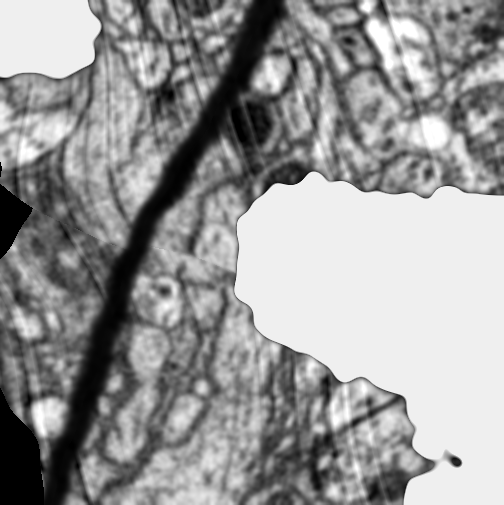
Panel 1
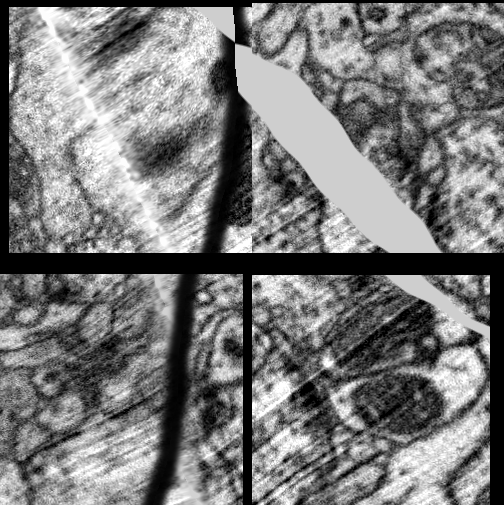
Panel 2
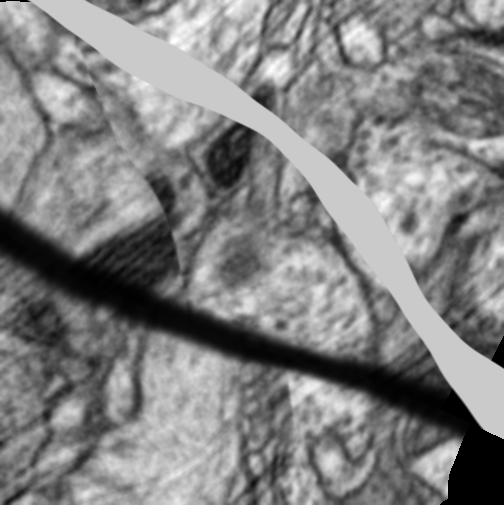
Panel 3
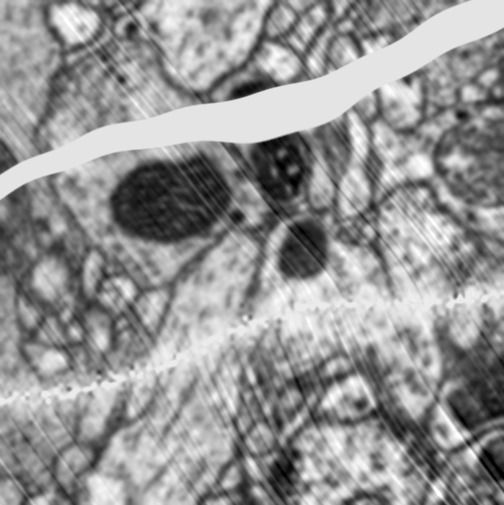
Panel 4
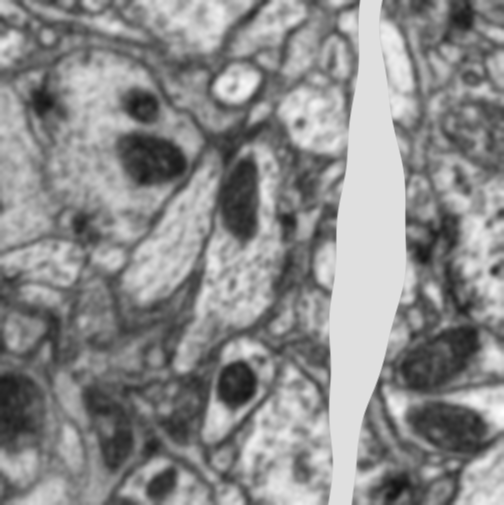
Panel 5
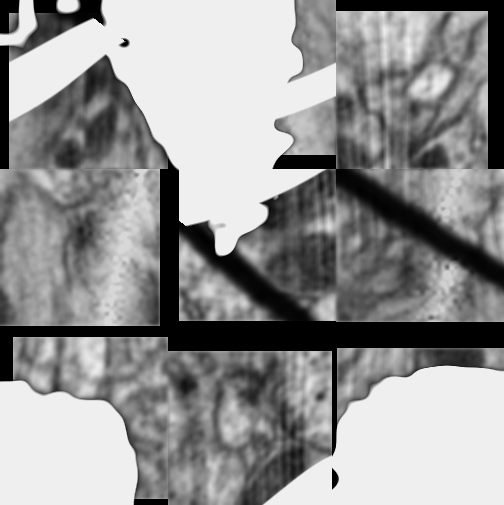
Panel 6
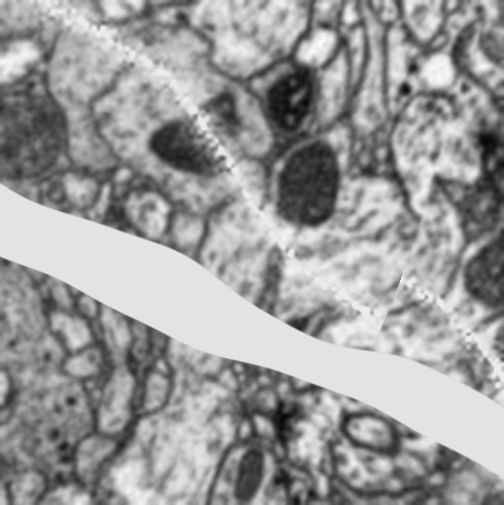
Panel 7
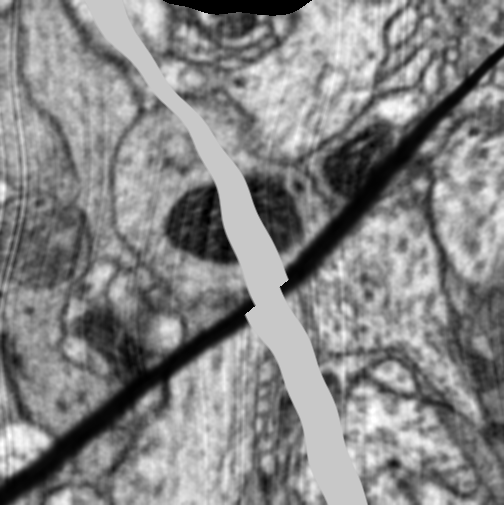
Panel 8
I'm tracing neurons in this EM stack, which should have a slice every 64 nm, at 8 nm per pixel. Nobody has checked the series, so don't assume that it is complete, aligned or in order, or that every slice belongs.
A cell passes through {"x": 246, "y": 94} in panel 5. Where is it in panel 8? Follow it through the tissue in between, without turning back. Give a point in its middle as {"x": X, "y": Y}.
{"x": 401, "y": 107}

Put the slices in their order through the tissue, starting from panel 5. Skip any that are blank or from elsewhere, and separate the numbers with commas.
5, 6, 2, 1, 7, 4, 3, 8

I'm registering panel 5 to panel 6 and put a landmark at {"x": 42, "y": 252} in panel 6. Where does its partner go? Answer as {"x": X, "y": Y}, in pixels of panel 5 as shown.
{"x": 6, "y": 119}

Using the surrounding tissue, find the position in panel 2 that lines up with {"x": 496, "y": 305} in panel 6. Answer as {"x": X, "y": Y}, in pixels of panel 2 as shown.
{"x": 136, "y": 378}

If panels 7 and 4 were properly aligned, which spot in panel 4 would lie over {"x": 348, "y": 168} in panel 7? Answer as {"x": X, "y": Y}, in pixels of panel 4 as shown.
{"x": 341, "y": 233}

